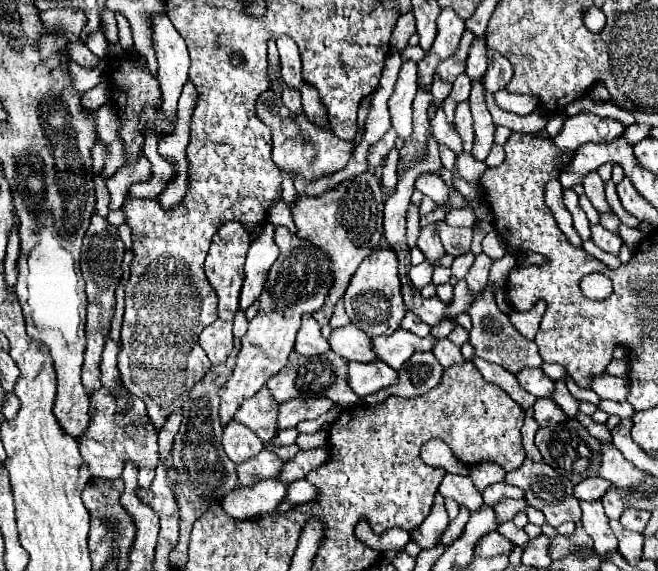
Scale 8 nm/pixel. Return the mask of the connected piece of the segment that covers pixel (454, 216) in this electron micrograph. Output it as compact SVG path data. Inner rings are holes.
M470 208L466 210L448 210L448 216L444 220L448 226L468 226L472 228L474 222L476 222L476 216Z

